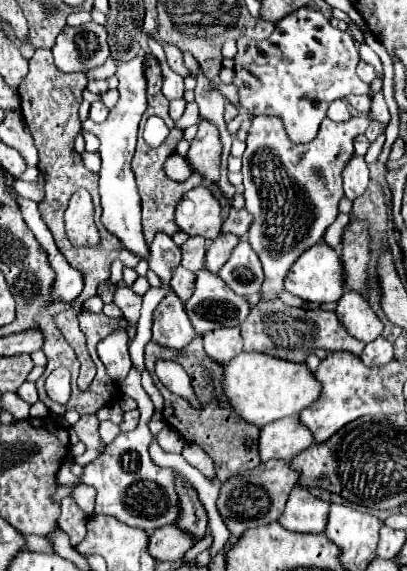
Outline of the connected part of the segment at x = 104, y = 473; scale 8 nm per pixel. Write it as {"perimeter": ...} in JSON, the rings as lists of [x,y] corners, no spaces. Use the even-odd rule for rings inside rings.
{"perimeter":[[[136,369],[128,373],[128,377],[120,383],[120,389],[124,395],[132,397],[138,403],[140,411],[140,423],[134,431],[120,433],[110,445],[106,445],[106,451],[92,463],[84,467],[84,473],[80,477],[82,483],[96,487],[96,515],[114,515],[122,523],[132,523],[136,527],[142,527],[144,531],[154,531],[162,525],[176,523],[180,515],[180,497],[176,495],[176,469],[164,469],[158,467],[150,455],[148,455],[148,443],[152,439],[152,433],[148,429],[148,421],[154,415],[154,405],[148,397],[148,393],[140,385],[140,375]],[[138,483],[156,483],[156,485],[138,485]]]}

